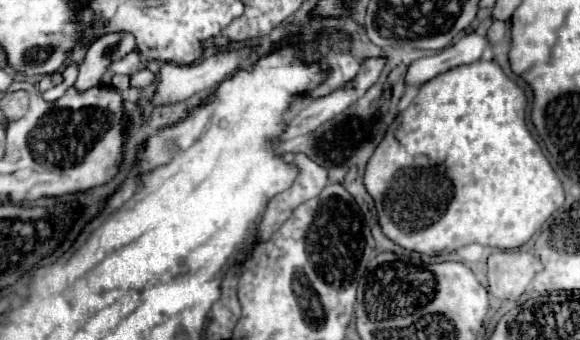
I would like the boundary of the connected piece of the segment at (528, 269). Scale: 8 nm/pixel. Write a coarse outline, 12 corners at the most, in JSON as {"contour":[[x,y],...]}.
{"contour":[[526,251],[488,257],[490,293],[518,299],[542,271]]}

